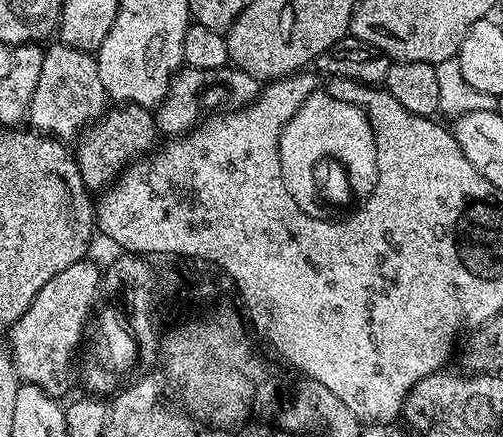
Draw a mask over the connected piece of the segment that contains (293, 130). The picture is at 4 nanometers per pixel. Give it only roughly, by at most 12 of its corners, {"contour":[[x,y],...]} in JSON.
{"contour":[[313,90],[281,131],[284,187],[318,195],[315,155],[344,166],[353,196],[379,178],[369,114]]}

